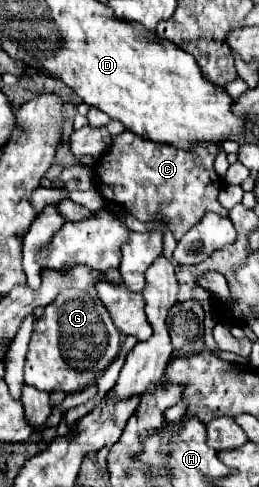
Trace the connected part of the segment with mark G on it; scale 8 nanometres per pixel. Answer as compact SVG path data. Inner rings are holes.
M65 289L51 305L45 307L43 317L39 317L33 327L25 359L25 383L45 391L63 389L65 393L75 393L85 389L97 381L101 371L105 371L111 361L115 361L119 341L121 333L113 327L113 321L97 295L89 291L79 293L77 289Z

